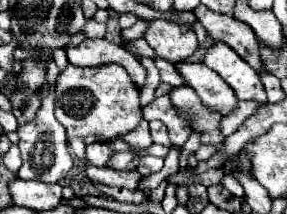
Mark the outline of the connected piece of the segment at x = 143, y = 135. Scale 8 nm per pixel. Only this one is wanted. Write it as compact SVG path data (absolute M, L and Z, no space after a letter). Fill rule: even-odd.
M141 119L141 123L131 131L127 133L127 137L123 137L131 147L137 147L137 149L145 149L151 145L151 135L149 135L149 123L145 119Z

